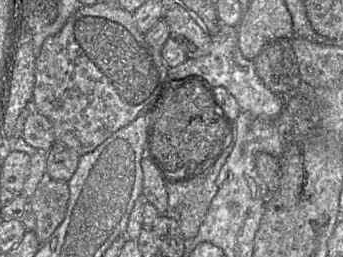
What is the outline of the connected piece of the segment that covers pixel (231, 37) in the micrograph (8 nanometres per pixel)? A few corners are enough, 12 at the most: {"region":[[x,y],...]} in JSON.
{"region":[[221,25],[210,52],[168,69],[166,87],[196,78],[222,87],[242,112],[277,117],[282,100]]}

